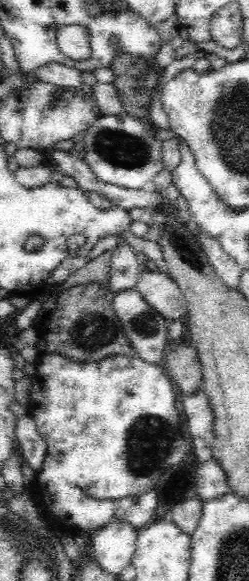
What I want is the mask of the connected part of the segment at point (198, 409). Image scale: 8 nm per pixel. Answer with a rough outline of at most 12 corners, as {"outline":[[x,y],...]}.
{"outline":[[202,389],[184,397],[196,457],[214,457],[216,417]]}

